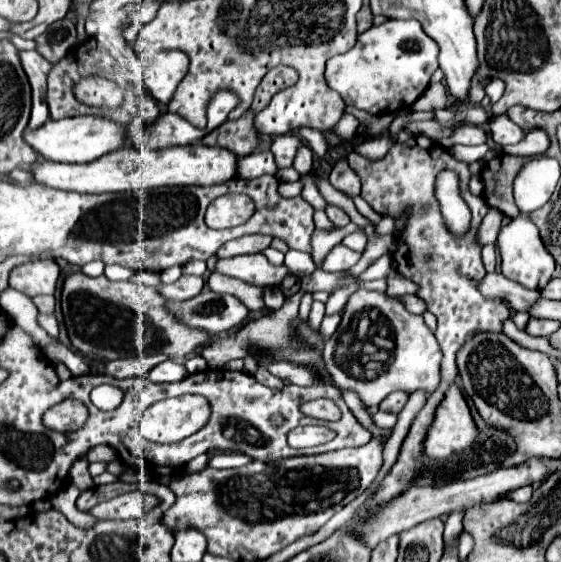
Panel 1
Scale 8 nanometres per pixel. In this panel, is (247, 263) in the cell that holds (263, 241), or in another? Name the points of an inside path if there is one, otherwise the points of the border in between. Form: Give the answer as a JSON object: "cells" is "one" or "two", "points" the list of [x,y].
{"cells":"two","points":[[219,259],[231,256],[238,256],[241,254],[254,254],[259,252],[263,253]]}

